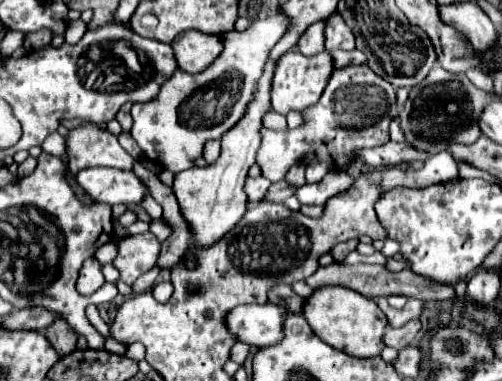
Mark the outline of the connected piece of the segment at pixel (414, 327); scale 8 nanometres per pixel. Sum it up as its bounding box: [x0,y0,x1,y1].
[383,319,421,349]

